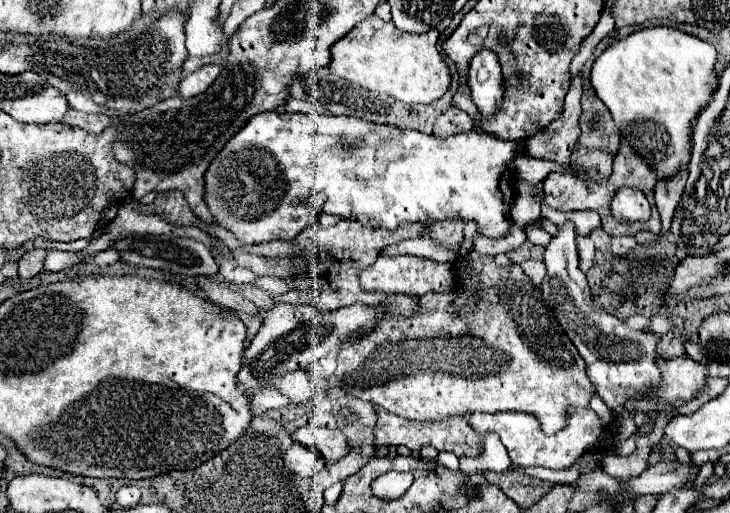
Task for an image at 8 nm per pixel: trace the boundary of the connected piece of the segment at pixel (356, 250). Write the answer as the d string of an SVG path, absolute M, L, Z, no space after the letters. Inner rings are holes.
M168 191L168 193L160 193L154 203L158 205L158 215L162 219L166 219L168 223L174 223L174 225L196 225L212 235L216 235L220 241L224 241L224 247L228 247L232 251L232 257L236 259L236 263L248 267L250 271L254 271L258 277L262 275L274 275L274 277L280 277L284 279L290 287L294 289L304 289L304 291L310 291L314 295L312 299L312 305L318 309L318 311L334 311L334 309L340 309L340 307L346 307L346 305L352 305L352 303L366 303L366 305L372 305L376 309L384 307L384 299L388 295L384 293L368 293L368 291L362 291L360 289L360 283L358 283L358 271L370 267L376 257L378 257L378 251L386 245L392 245L392 243L398 243L402 239L410 239L410 237L418 237L426 227L420 225L420 223L414 223L414 225L402 225L400 229L396 231L384 231L384 229L368 229L368 227L362 227L360 223L356 221L338 221L336 225L332 227L318 227L318 225L310 225L308 229L304 229L304 233L300 233L296 237L296 243L302 245L292 257L286 257L286 259L270 259L270 257L258 257L258 255L252 255L252 253L246 253L242 251L240 247L236 247L236 237L228 231L228 229L220 229L220 227L214 227L214 225L206 225L202 223L200 219L194 217L194 213L190 211L184 195L180 195L180 191ZM318 247L332 247L332 251L328 255L324 253L318 253L316 249Z

